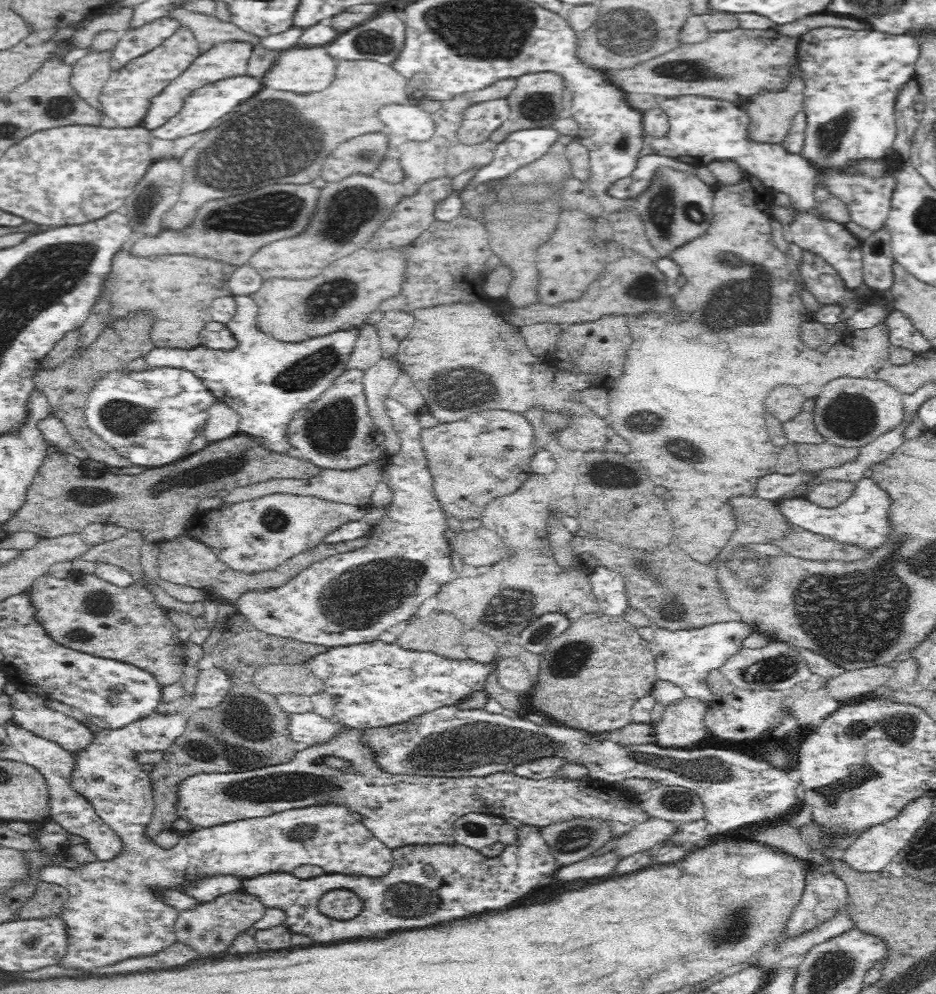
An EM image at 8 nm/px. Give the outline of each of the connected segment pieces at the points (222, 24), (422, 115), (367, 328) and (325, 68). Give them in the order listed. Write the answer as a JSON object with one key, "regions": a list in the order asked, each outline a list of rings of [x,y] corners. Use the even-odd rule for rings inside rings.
{"regions":[[[[182,7],[170,10],[167,17],[177,20],[180,25],[188,25],[192,29],[196,40],[199,42],[201,53],[208,52],[216,44],[224,44],[224,42],[247,42],[256,46],[259,41],[257,36],[240,30],[230,21],[219,20],[216,16],[189,12]]],[[[396,104],[396,106],[384,106],[378,112],[378,116],[394,134],[402,134],[406,138],[422,140],[432,130],[430,116],[422,108],[418,108],[418,105]],[[406,128],[410,128],[410,132],[406,132]]],[[[366,322],[358,329],[357,344],[346,363],[345,370],[361,370],[365,372],[368,368],[372,368],[374,364],[378,364],[378,360],[383,358],[382,348],[375,326]]],[[[292,48],[284,50],[274,66],[261,79],[264,88],[284,92],[318,92],[334,80],[336,64],[324,48]]]]}

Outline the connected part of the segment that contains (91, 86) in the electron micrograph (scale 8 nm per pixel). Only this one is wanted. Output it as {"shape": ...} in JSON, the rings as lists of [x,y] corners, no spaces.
{"shape":[[[111,51],[91,52],[71,65],[71,89],[96,109],[100,106],[100,91],[112,72],[110,53]]]}

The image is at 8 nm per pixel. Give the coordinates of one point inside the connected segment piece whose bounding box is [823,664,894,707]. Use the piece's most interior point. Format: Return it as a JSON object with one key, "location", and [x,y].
{"location":[854,683]}

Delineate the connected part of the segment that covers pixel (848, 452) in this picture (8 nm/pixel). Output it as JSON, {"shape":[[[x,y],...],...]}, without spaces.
{"shape":[[[822,441],[815,446],[795,443],[794,448],[801,463],[800,470],[814,471],[826,468],[838,468],[842,464],[857,460],[859,451],[855,448],[842,448]]]}

